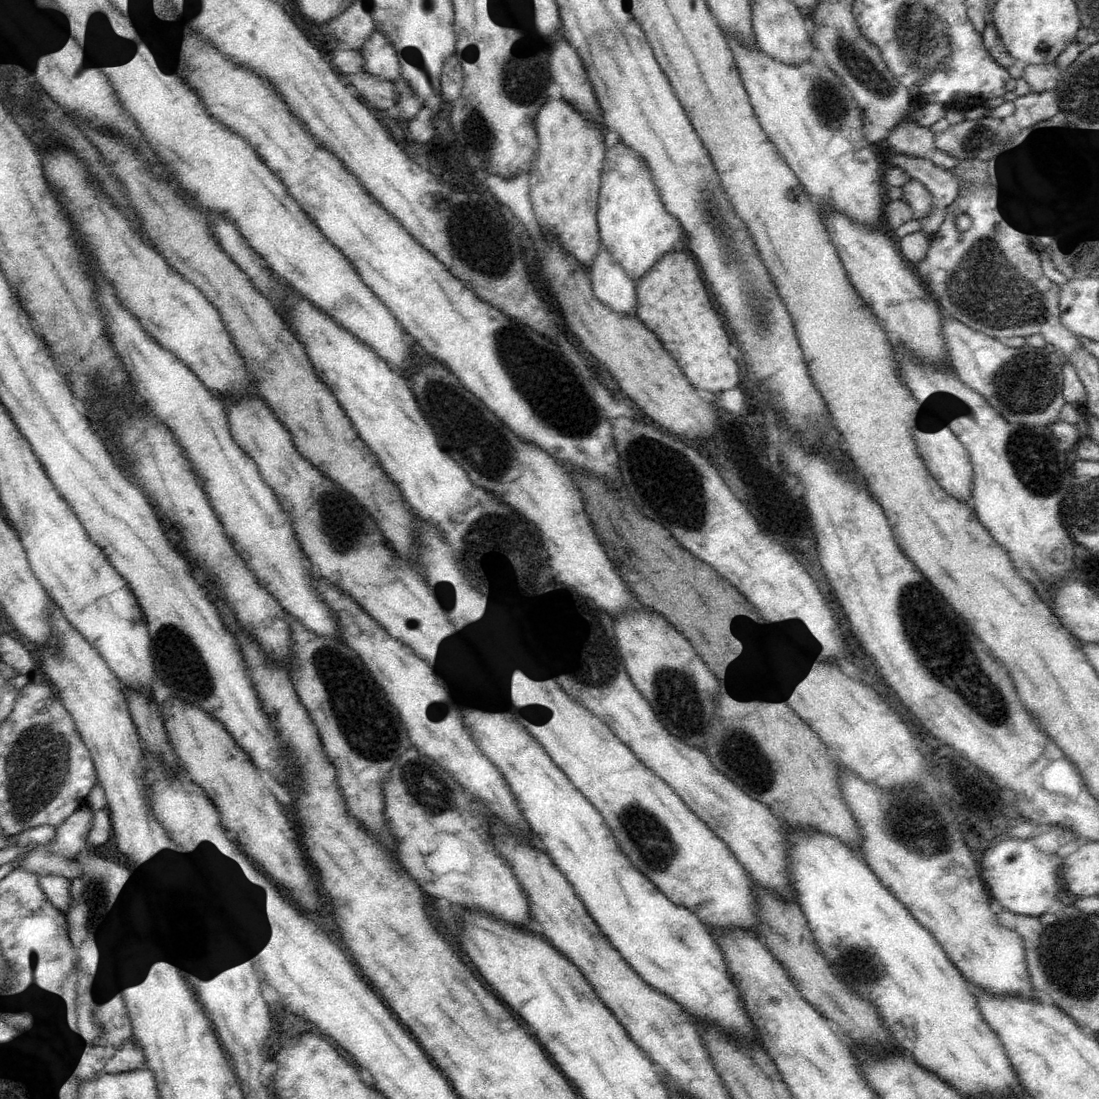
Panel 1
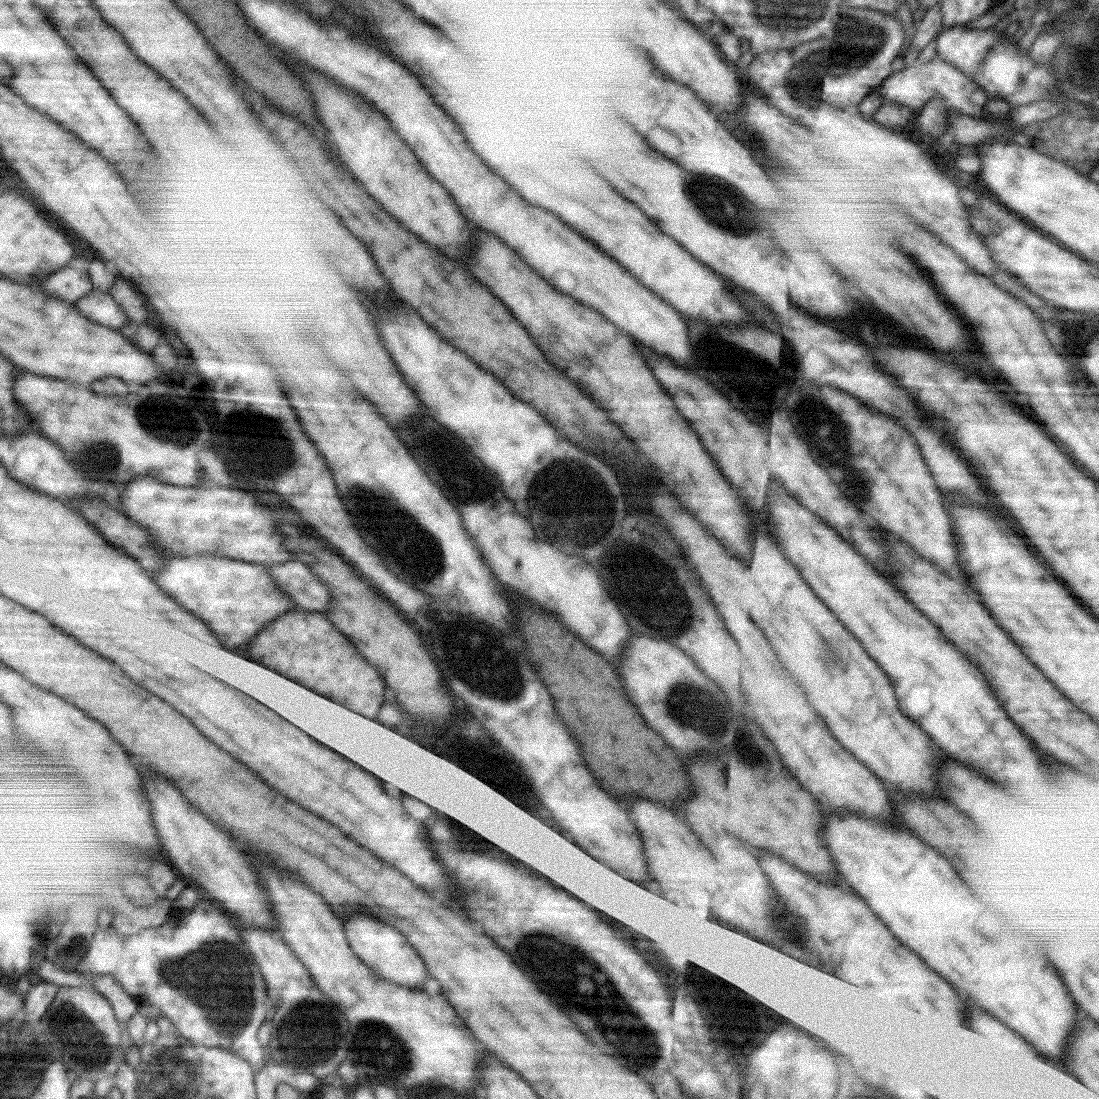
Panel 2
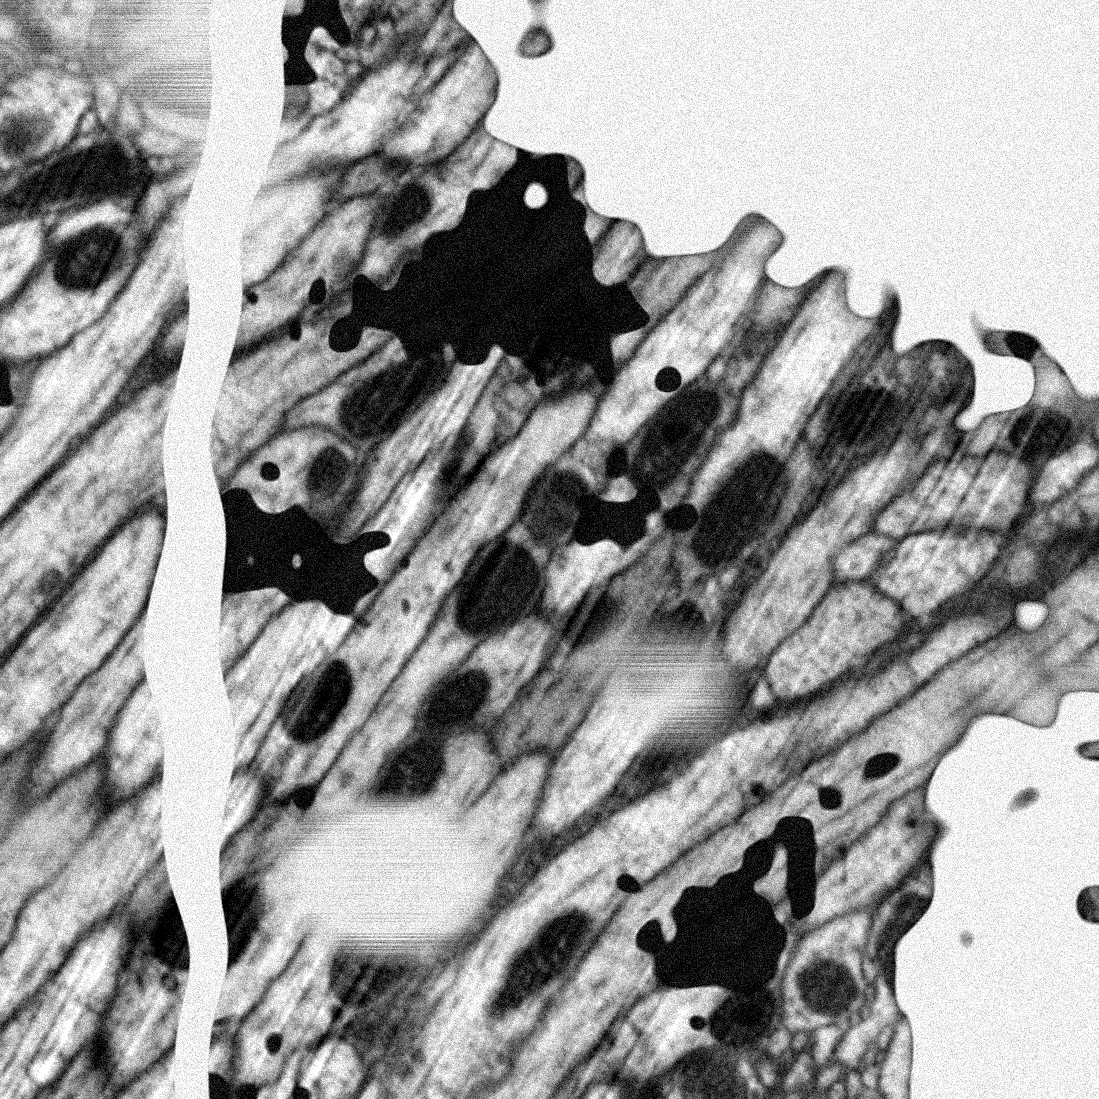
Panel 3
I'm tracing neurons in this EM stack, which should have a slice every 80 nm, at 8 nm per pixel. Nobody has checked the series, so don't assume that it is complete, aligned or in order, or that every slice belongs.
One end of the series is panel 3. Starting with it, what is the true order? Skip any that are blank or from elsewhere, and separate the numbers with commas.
3, 1, 2

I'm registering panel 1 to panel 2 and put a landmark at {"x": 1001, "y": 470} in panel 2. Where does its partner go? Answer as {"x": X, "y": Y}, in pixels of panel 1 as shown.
{"x": 444, "y": 979}

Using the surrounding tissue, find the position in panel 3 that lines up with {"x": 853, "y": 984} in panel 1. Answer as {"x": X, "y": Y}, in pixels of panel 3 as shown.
{"x": 162, "y": 932}

